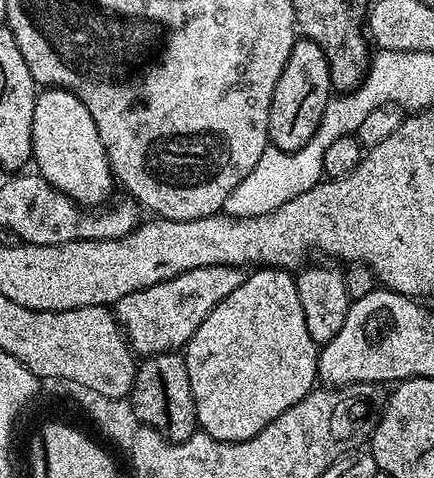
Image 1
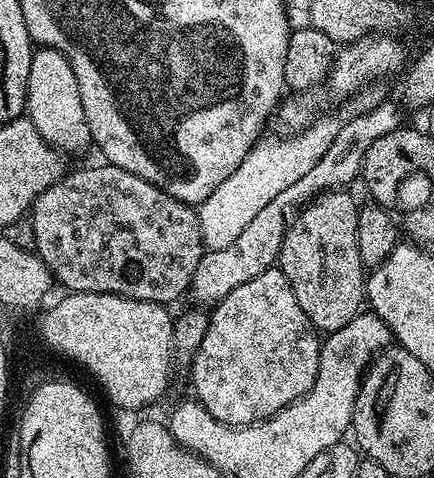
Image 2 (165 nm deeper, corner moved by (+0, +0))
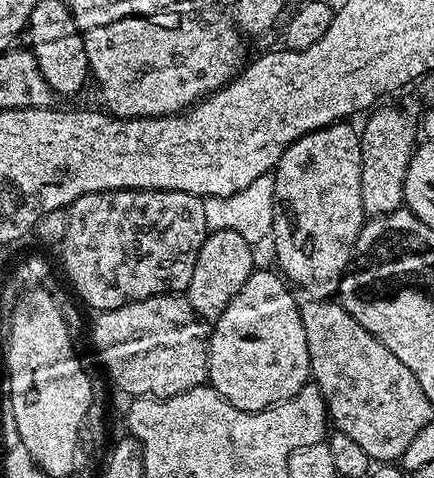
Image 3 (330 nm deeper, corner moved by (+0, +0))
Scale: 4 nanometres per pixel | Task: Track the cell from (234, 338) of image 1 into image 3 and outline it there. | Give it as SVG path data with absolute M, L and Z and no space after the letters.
M253 270L246 278L246 286L230 298L230 306L214 321L208 337L208 379L207 383L230 406L247 412L261 412L284 400L294 398L312 375L310 350L306 346L306 330L302 327L300 305L292 297L293 289L286 283L279 271L260 272Z

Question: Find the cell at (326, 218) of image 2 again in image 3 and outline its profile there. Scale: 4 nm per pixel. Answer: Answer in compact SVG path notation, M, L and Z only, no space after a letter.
M337 122L329 128L319 128L317 132L298 138L282 154L272 176L274 222L270 244L276 247L279 271L286 277L289 285L297 289L300 287L304 294L314 300L327 300L339 293L342 278L348 271L348 265L352 263L356 239L366 223L362 206L360 134L350 125L348 122Z

